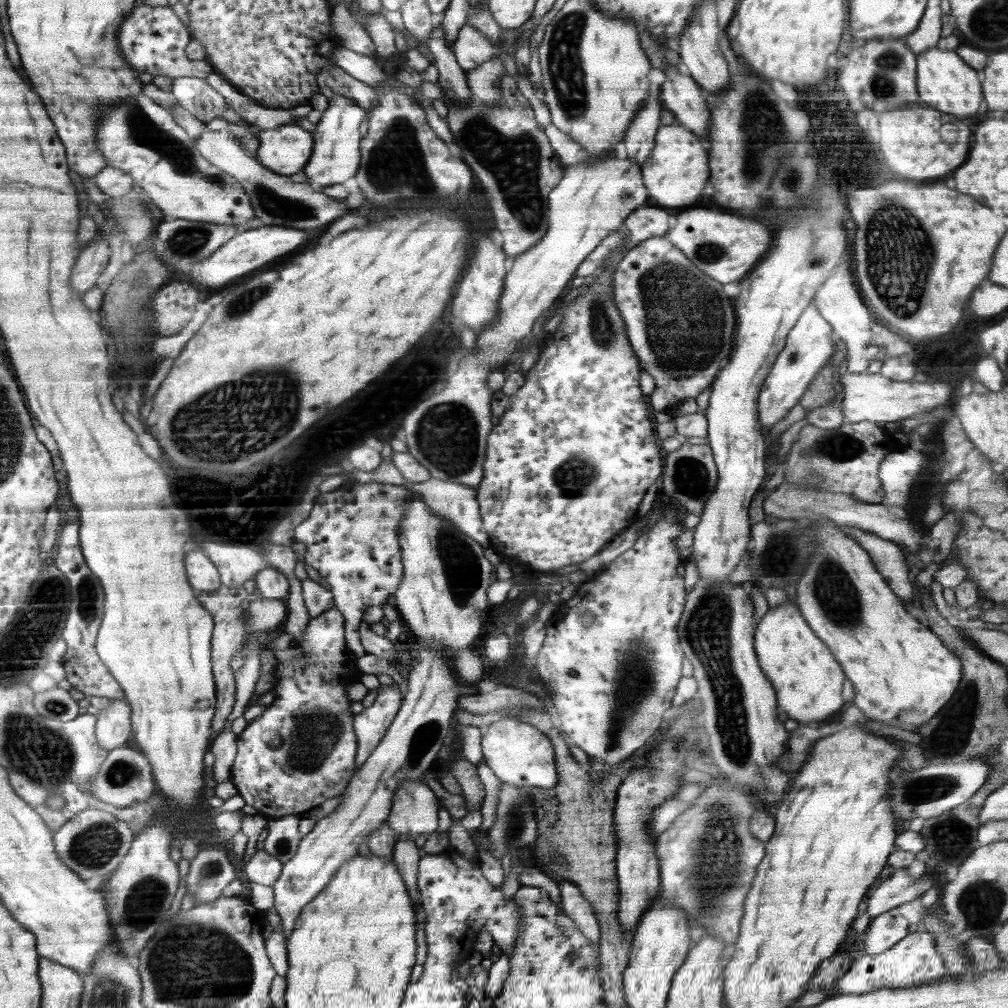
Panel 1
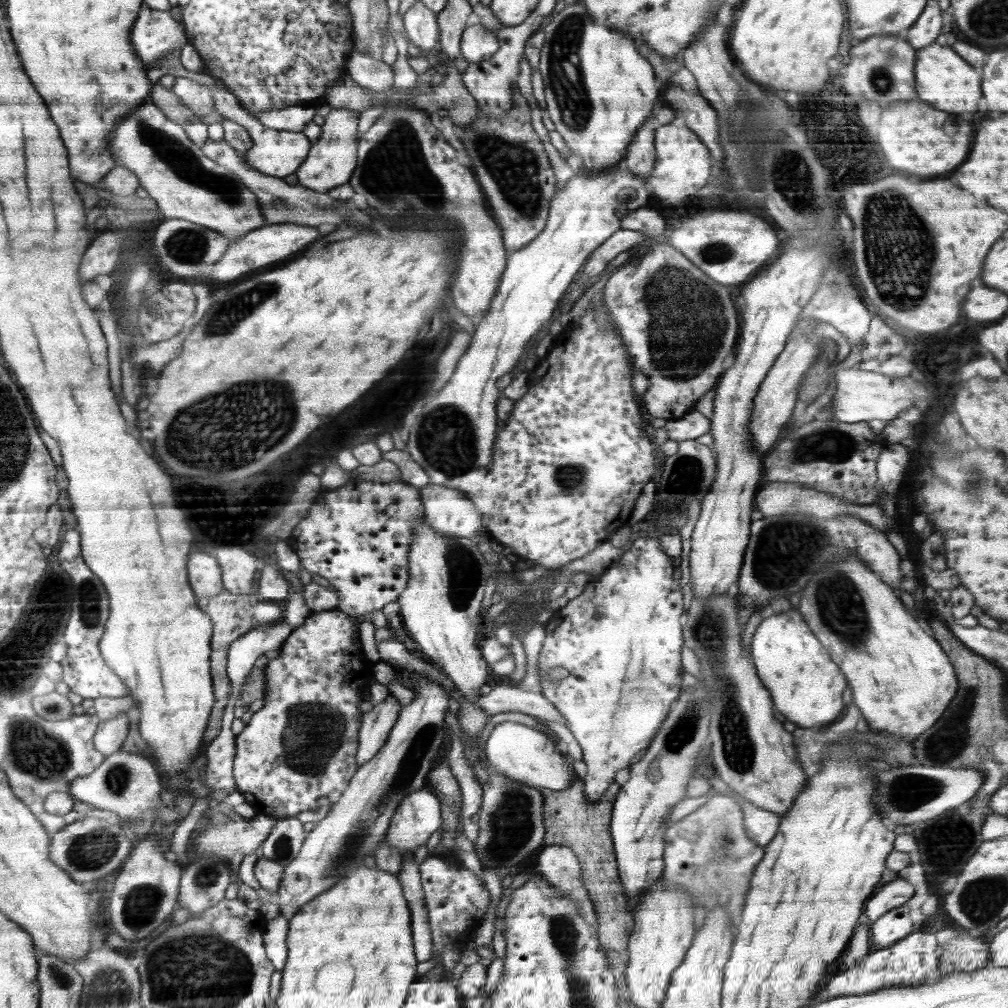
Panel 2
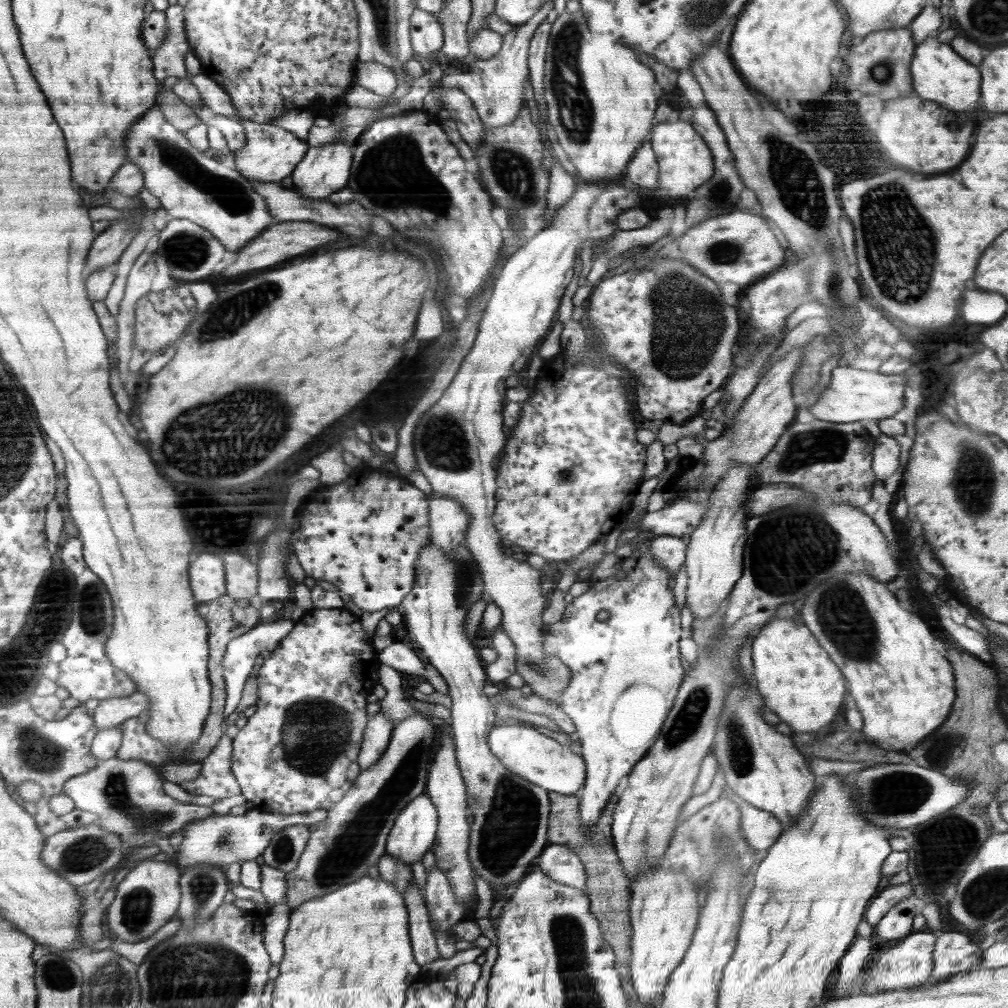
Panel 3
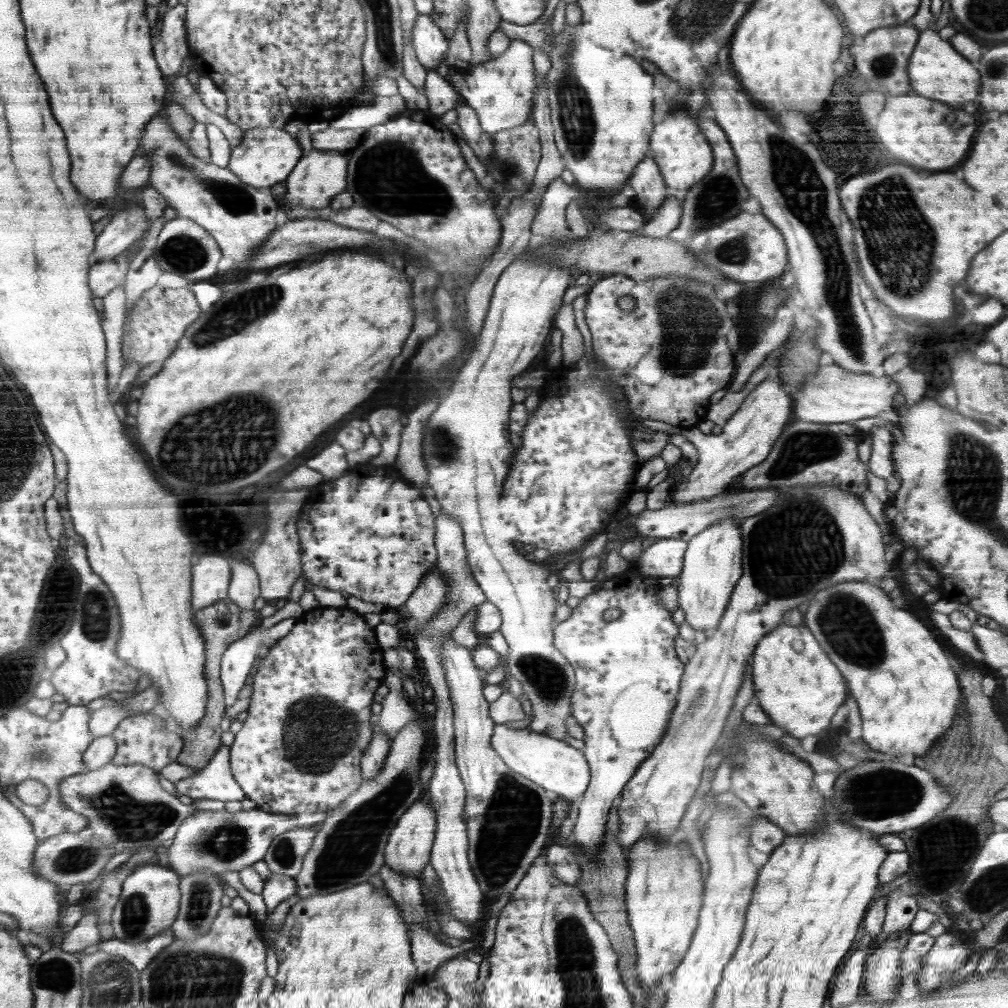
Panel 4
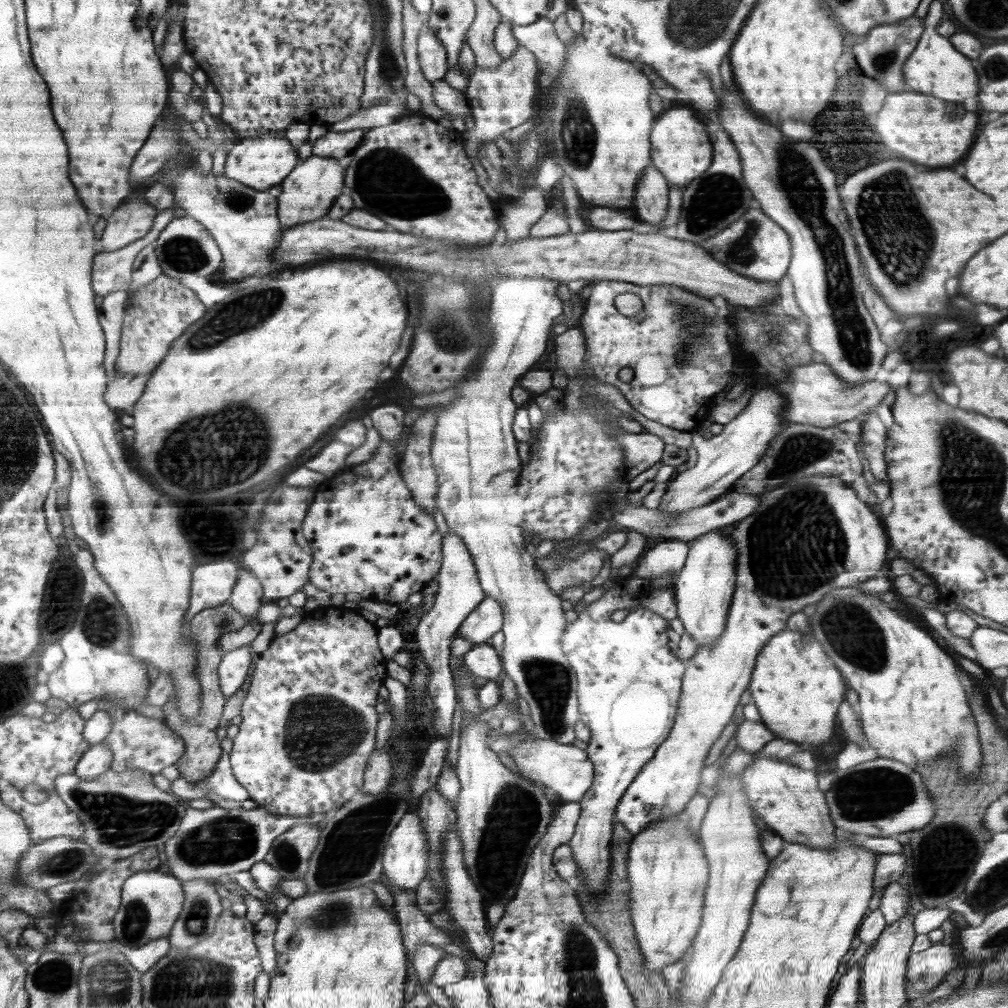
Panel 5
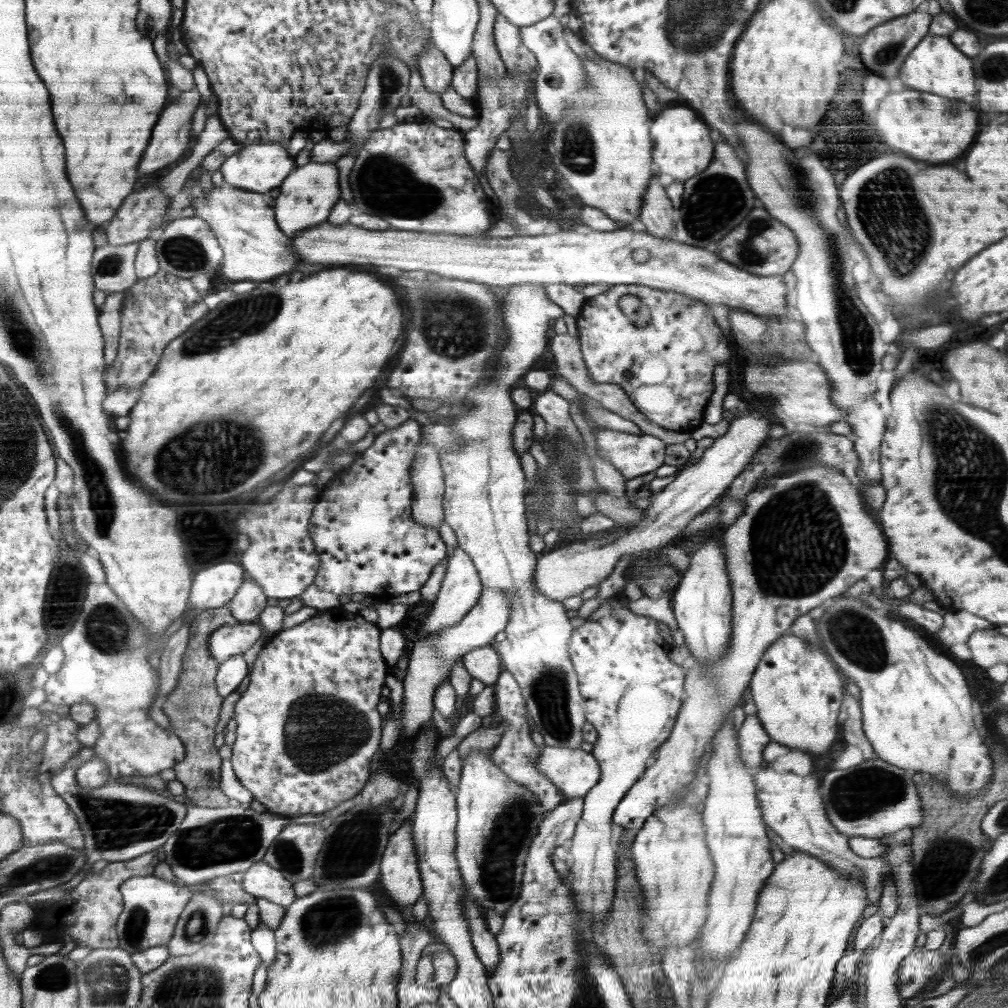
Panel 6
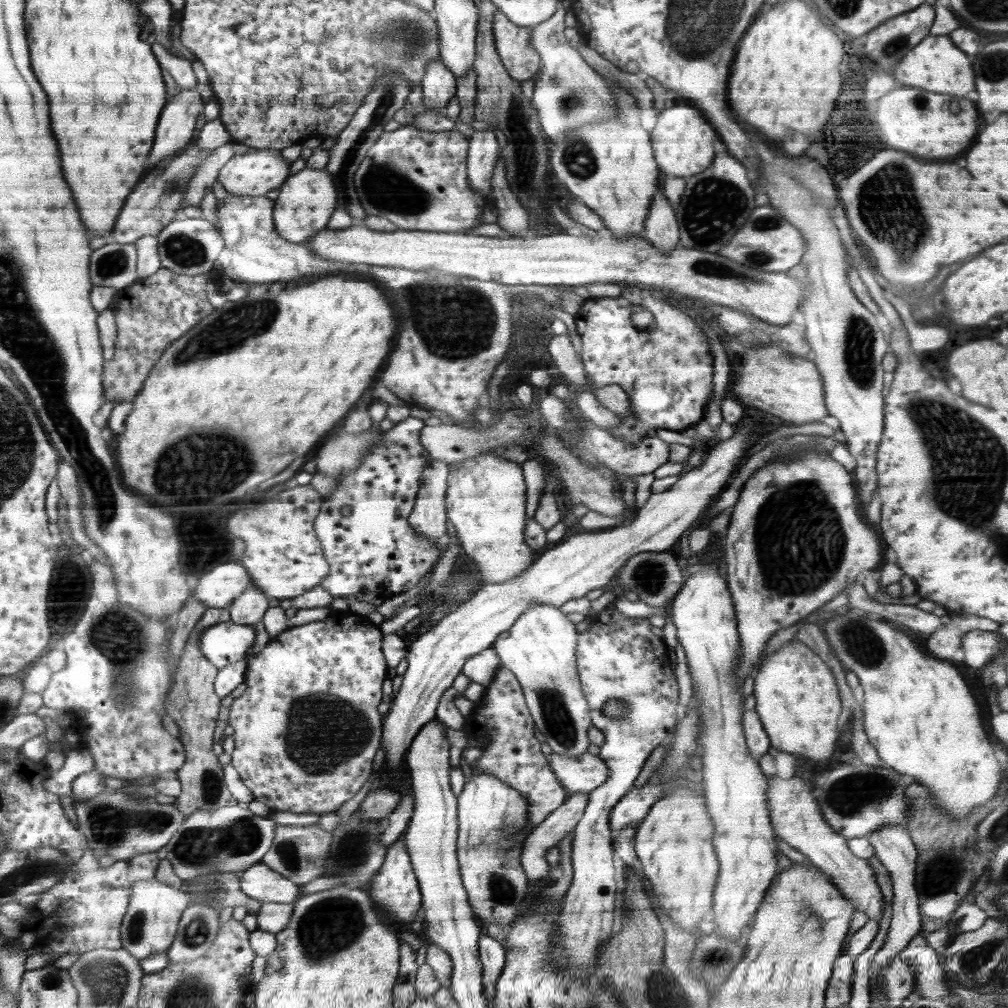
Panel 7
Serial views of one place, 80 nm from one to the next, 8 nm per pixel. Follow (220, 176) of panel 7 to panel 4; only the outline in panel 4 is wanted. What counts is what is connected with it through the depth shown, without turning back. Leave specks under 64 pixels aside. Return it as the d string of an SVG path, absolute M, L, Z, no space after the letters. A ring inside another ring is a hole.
M257 126L247 130L241 143L232 149L227 168L234 171L240 180L249 186L256 189L271 188L277 183L287 181L302 158L298 139L288 134L284 127Z

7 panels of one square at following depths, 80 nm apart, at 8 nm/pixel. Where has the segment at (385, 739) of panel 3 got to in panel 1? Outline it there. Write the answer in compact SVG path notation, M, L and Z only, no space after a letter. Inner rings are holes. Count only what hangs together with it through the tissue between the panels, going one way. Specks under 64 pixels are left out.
M395 682L391 686L380 686L377 690L378 696L370 708L366 708L356 715L356 719L352 719L356 734L359 735L357 767L366 764L368 757L375 752L375 748L393 724L403 704L400 690L400 686Z

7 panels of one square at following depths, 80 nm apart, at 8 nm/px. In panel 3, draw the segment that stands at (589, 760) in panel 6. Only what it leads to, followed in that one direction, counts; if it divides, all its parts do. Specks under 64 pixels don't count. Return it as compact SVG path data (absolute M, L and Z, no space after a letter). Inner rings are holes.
M501 722L492 730L489 746L496 758L514 774L546 791L576 795L587 781L586 762L573 748L563 748L556 740L521 722Z

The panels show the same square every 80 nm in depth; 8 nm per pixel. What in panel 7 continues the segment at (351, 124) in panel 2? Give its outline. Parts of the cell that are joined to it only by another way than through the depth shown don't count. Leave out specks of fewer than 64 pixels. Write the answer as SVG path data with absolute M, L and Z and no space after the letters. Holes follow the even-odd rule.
M308 167L287 178L279 188L280 195L276 198L274 219L276 232L284 241L303 244L312 241L312 237L328 227L332 213L338 206L339 194L334 189L330 172L324 169Z

